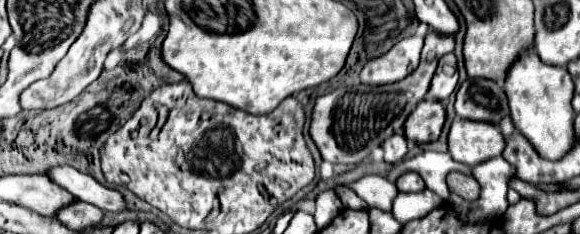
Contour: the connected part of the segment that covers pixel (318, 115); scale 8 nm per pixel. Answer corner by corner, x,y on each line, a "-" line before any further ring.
431,30
425,38
421,62
411,76
385,86
341,86
315,100
309,134
319,148
323,160
331,164
359,164
385,138
403,128
407,116
425,98
437,60
455,48
455,34
439,34

